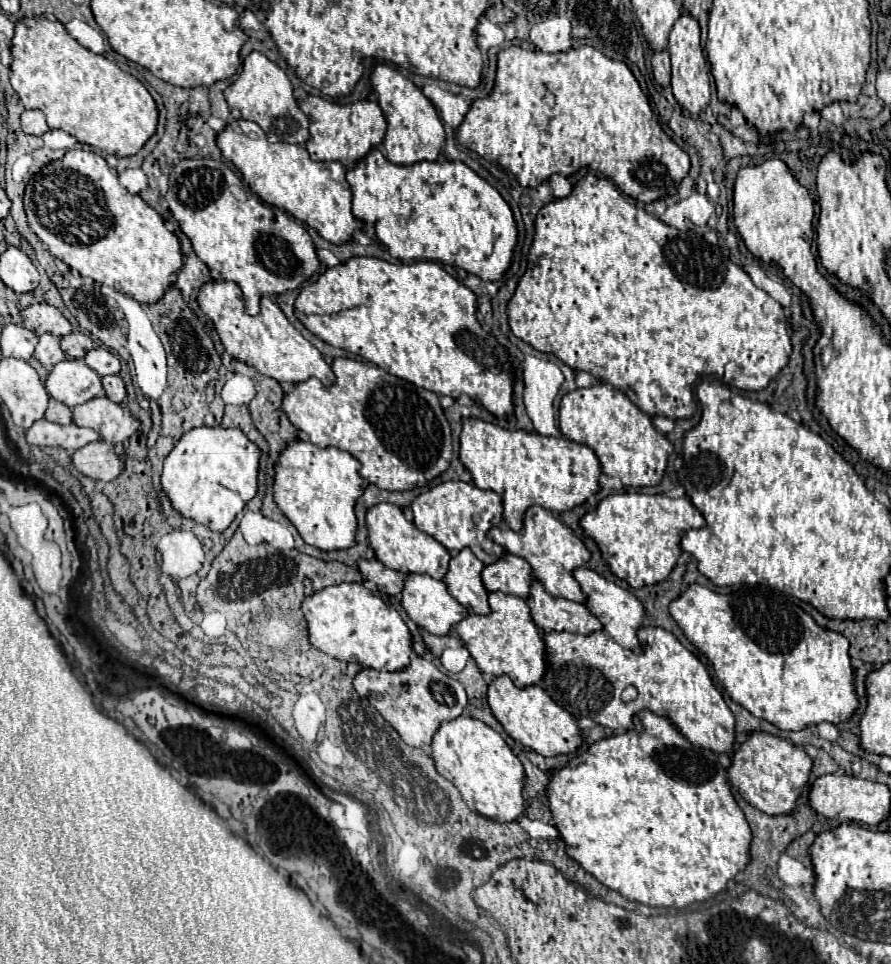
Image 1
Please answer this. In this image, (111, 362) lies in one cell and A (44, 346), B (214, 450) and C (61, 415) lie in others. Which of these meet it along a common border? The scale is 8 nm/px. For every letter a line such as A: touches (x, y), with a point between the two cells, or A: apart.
A: apart
B: apart
C: apart

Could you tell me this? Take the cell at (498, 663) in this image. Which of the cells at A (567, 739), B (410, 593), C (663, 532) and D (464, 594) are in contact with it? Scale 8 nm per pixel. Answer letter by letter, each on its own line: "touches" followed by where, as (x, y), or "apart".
A: touches (514, 683)
B: touches (459, 622)
C: apart
D: touches (488, 604)

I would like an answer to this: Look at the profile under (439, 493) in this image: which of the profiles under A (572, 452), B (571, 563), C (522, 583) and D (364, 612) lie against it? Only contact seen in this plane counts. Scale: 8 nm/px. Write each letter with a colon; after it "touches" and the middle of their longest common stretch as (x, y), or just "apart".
A: touches (496, 494)
B: touches (493, 540)
C: touches (497, 560)
D: apart

